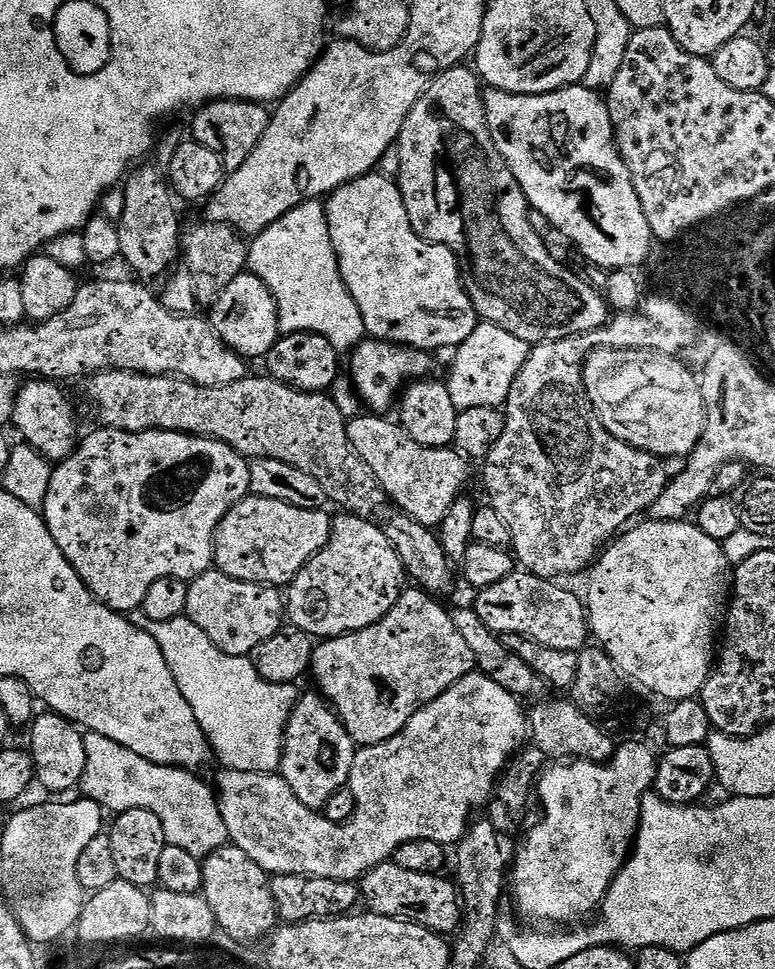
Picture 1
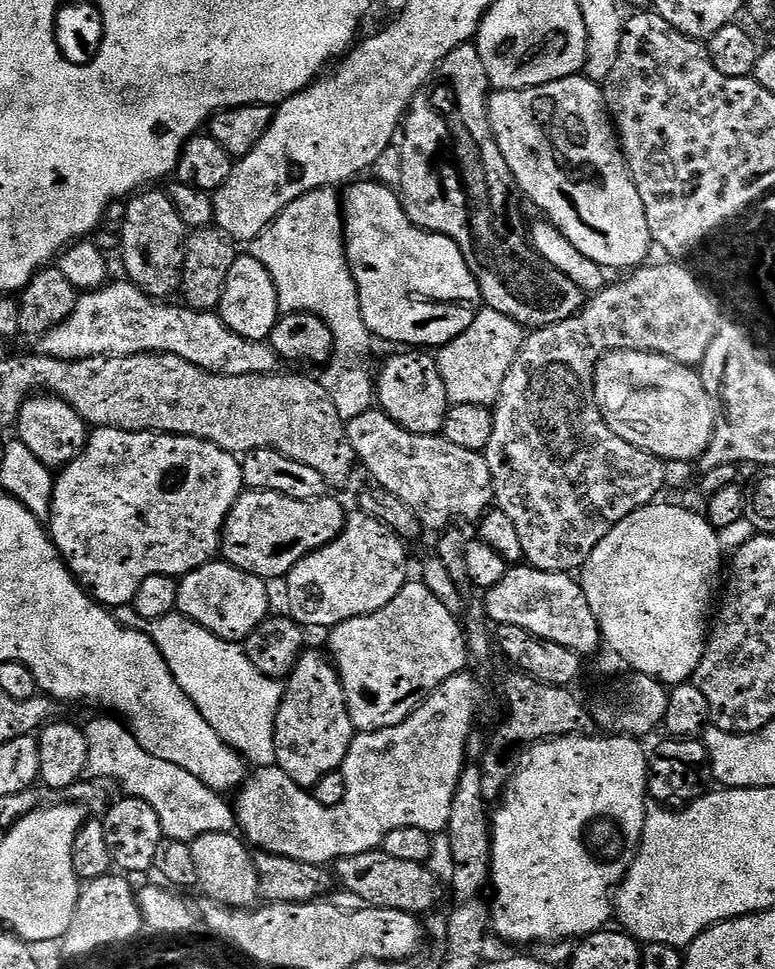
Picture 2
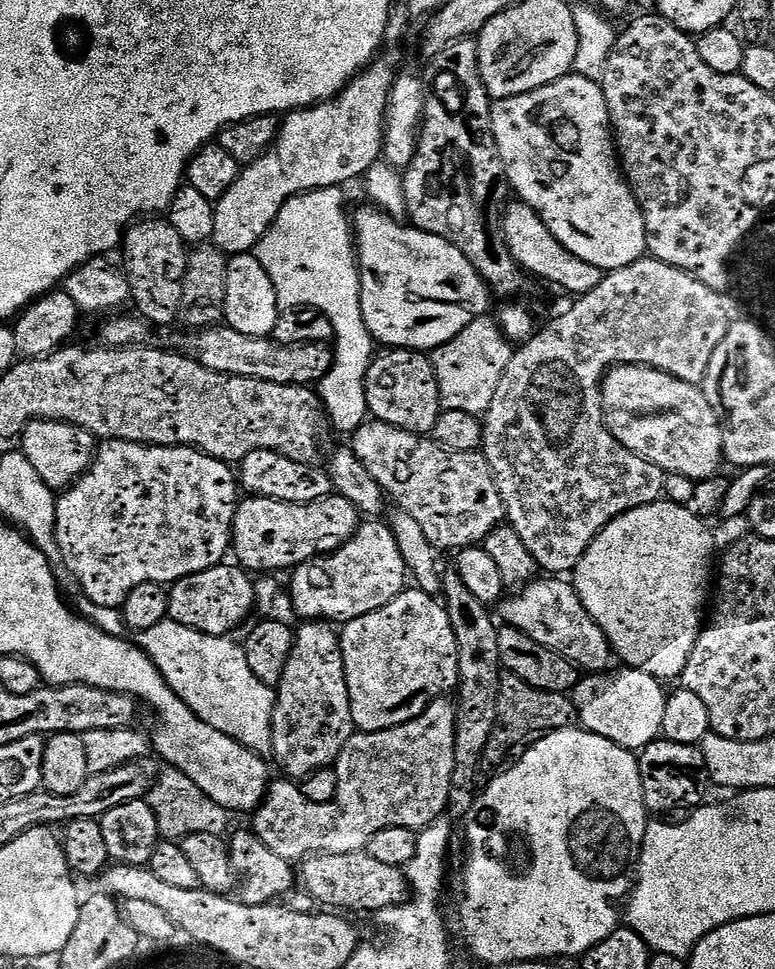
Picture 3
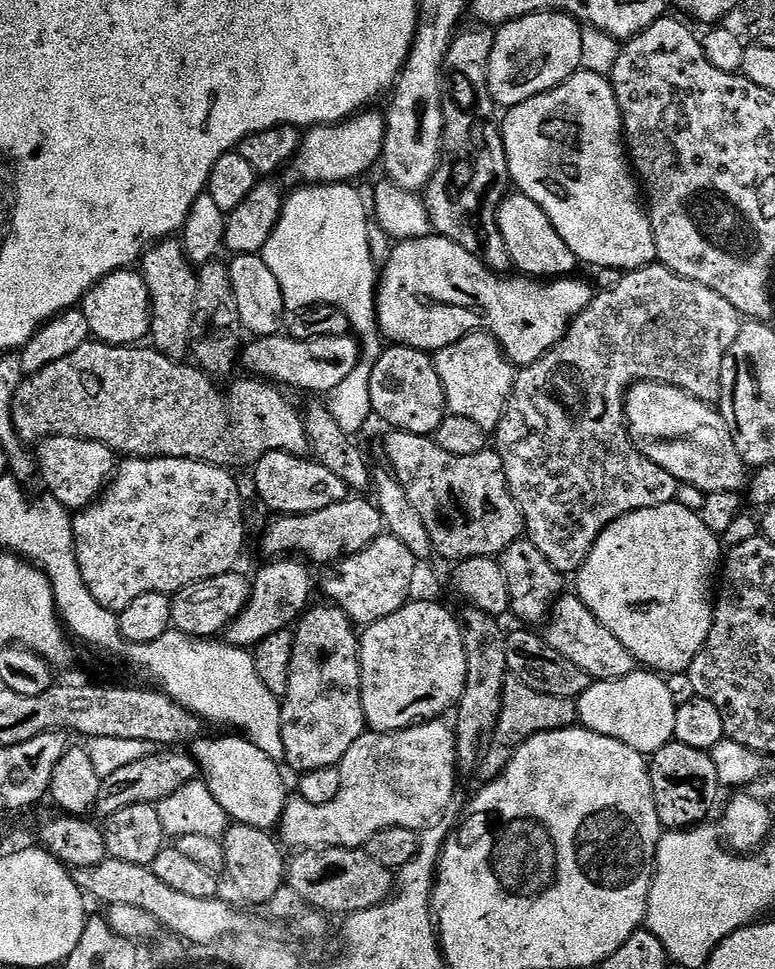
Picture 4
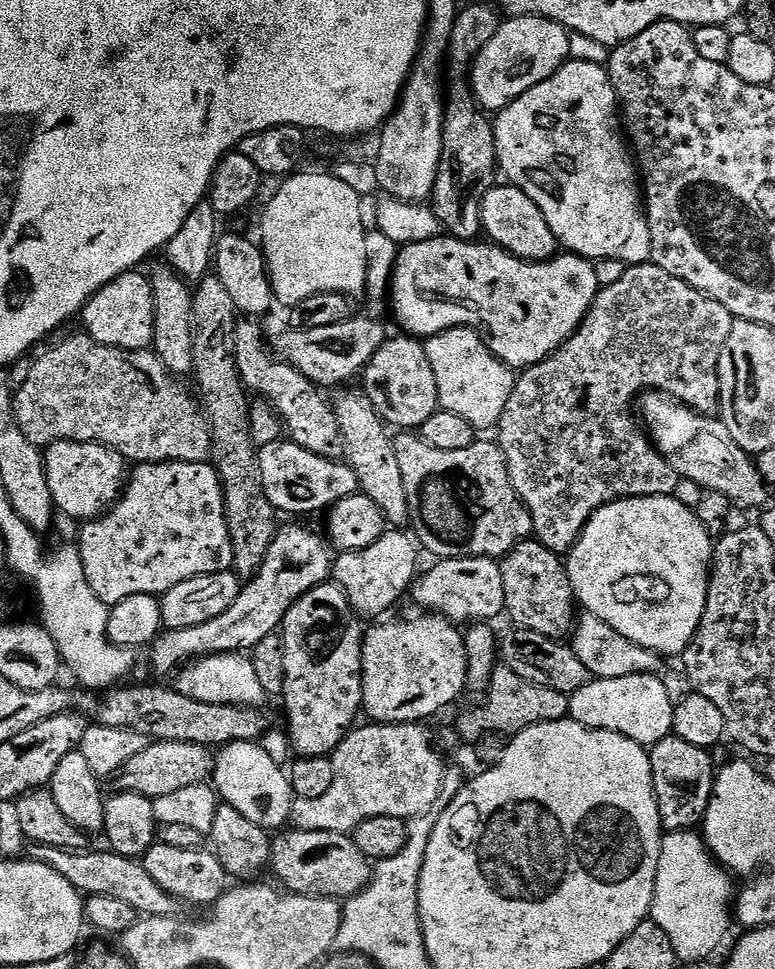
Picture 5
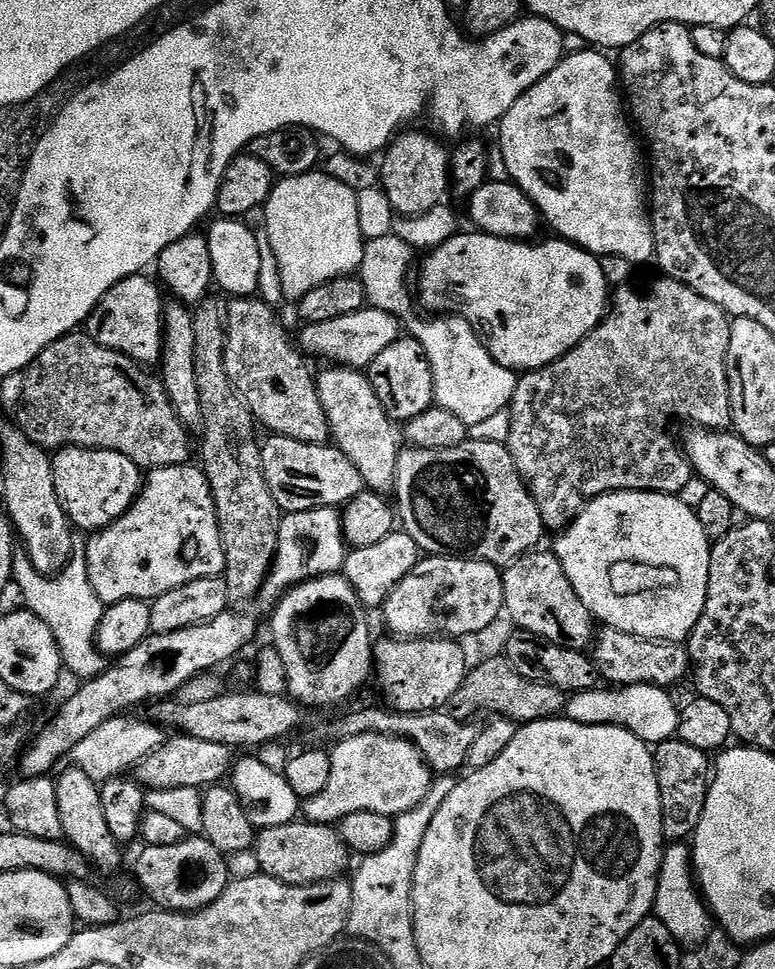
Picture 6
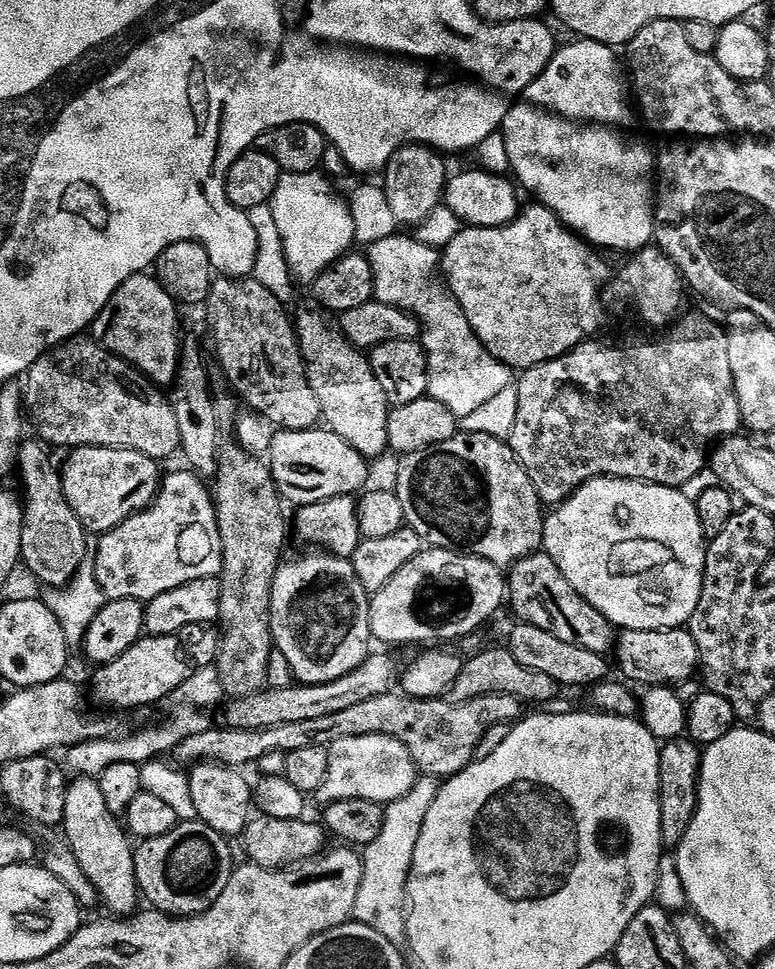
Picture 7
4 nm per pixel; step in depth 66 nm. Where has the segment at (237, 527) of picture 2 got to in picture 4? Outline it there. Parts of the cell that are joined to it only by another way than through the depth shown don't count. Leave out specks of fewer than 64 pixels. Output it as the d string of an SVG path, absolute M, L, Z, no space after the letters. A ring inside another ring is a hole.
M349 498L334 502L313 512L293 512L273 515L273 520L260 536L260 548L268 558L280 558L285 554L305 552L309 561L317 560L327 566L344 556L363 550L385 531L384 519L371 499ZM356 499L356 500L355 500ZM312 559L312 560L311 560Z

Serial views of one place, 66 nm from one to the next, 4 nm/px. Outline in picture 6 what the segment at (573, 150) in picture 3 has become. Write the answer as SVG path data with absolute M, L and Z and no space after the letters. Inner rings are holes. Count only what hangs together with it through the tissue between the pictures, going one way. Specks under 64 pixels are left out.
M584 51L588 52L576 52L573 56L572 53L565 55L564 59L558 62L558 66L554 66L554 70L550 70L550 74L546 74L546 78L542 78L534 86L530 86L530 90L526 90L526 94L522 94L522 98L518 98L518 102L514 102L514 106L510 106L510 110L498 125L498 131L500 131L500 156L504 159L505 170L512 175L509 176L511 183L517 184L532 199L532 203L535 204L536 210L541 217L547 223L548 220L552 223L552 228L556 231L553 233L557 237L568 240L571 244L577 244L578 247L584 248L600 258L605 258L604 256L621 256L624 260L633 260L636 264L644 264L647 260L651 261L653 259L656 250L656 239L652 233L650 180L646 175L646 164L642 159L642 148L634 135L633 125L626 115L626 104L622 99L621 89L618 87L617 65L613 61L611 64L604 57L607 55L603 51Z

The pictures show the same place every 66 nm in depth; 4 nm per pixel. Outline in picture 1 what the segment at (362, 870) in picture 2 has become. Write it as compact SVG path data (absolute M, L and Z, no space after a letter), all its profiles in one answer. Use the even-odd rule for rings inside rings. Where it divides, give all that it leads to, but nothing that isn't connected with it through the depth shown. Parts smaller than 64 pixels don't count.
M385 862L369 872L359 881L358 887L367 911L390 918L409 920L426 926L432 932L452 934L461 925L461 895L451 879L430 872L402 870L394 862Z

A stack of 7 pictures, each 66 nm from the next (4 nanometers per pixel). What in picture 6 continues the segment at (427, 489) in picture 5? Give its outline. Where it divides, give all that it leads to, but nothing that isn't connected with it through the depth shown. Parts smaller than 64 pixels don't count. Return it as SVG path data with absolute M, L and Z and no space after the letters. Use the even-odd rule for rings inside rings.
M469 438L458 446L450 446L450 450L426 450L425 448L414 448L411 446L401 447L400 457L398 458L398 466L396 467L396 487L394 489L395 507L398 509L398 520L402 523L403 531L410 534L410 538L414 538L414 542L420 547L421 553L431 554L434 556L463 556L469 560L481 560L482 562L490 562L497 566L507 566L512 561L517 560L519 556L525 556L528 552L533 551L537 547L536 544L546 535L546 529L542 522L542 516L538 510L538 506L534 502L532 495L528 492L528 486L524 483L524 479L520 477L520 472L516 468L514 458L508 453L507 443L496 440L475 440Z

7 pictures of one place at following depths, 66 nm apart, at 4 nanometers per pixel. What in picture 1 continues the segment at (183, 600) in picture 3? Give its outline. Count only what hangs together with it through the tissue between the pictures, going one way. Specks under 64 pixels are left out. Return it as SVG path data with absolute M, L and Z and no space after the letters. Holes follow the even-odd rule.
M209 570L195 576L188 584L184 611L194 626L198 626L214 646L218 646L218 650L231 656L251 657L252 651L266 642L266 638L272 638L285 623L286 600L279 587L242 582L219 570Z

